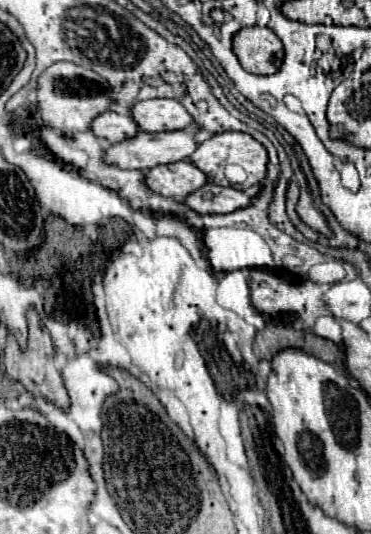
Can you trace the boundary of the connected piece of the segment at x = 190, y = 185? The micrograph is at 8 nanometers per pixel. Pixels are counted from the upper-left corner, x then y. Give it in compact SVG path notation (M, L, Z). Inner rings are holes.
M179 161L179 163L159 165L155 169L149 169L145 183L151 191L155 191L163 197L171 197L175 201L185 201L193 191L207 185L209 179L193 163Z

